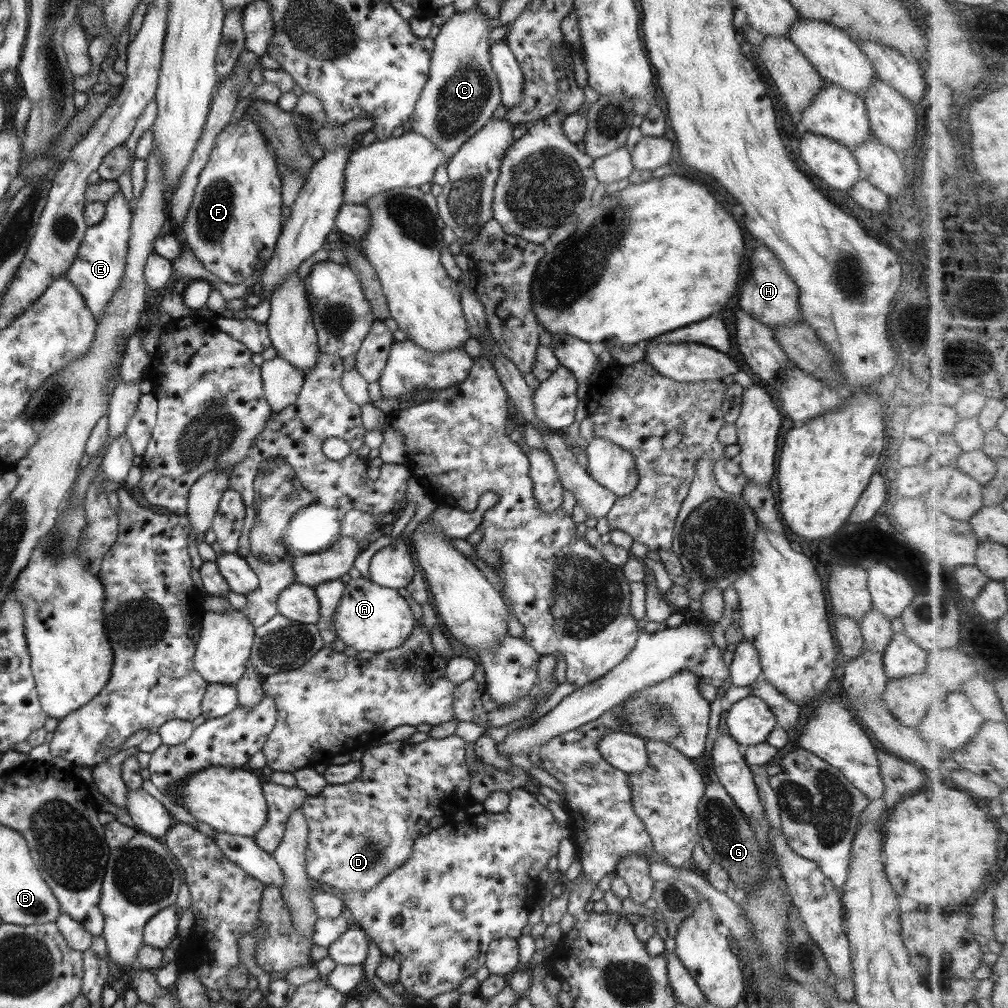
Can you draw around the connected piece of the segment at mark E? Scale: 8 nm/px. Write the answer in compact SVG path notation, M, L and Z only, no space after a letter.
M115 191L115 195L104 206L103 219L93 226L87 227L81 244L79 244L77 257L65 272L65 277L81 294L89 313L91 313L91 318L95 322L99 321L99 317L103 317L105 303L111 299L113 291L117 290L119 283L121 283L123 269L125 269L127 241L129 241L131 234L129 229L132 205L125 201L121 191Z

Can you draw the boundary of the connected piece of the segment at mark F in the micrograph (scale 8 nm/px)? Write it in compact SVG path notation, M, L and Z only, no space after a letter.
M244 113L240 120L226 125L215 136L207 162L197 176L193 198L187 208L185 220L181 224L182 240L187 243L187 247L205 270L225 284L239 285L242 288L249 283L249 277L253 272L263 269L263 266L267 265L272 258L283 224L280 212L281 179L277 175L272 153L259 127L254 124L249 114Z

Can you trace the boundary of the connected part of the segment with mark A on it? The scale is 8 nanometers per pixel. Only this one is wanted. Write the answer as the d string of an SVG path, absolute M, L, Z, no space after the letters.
M363 577L349 579L333 611L335 638L364 656L397 648L412 633L414 625L407 602L395 590L372 584Z

